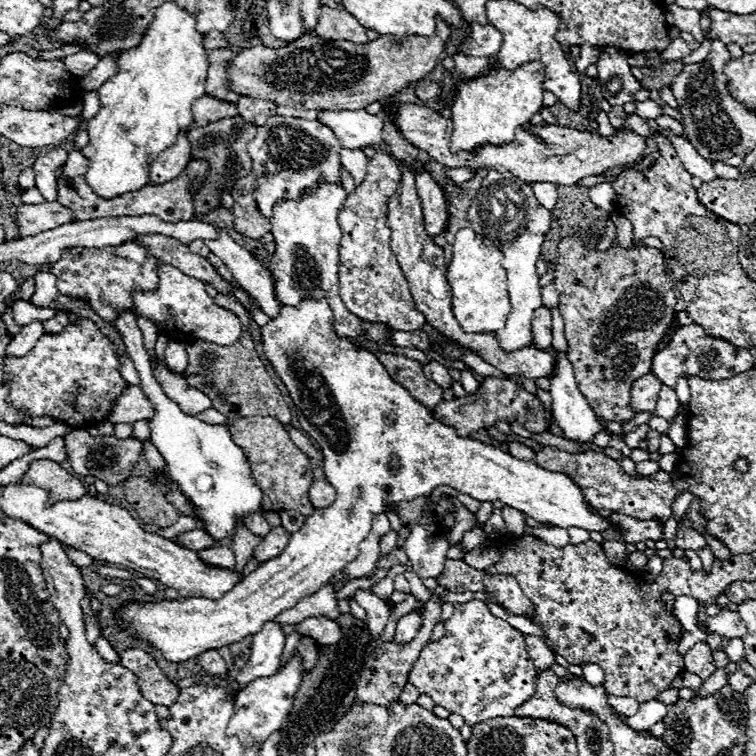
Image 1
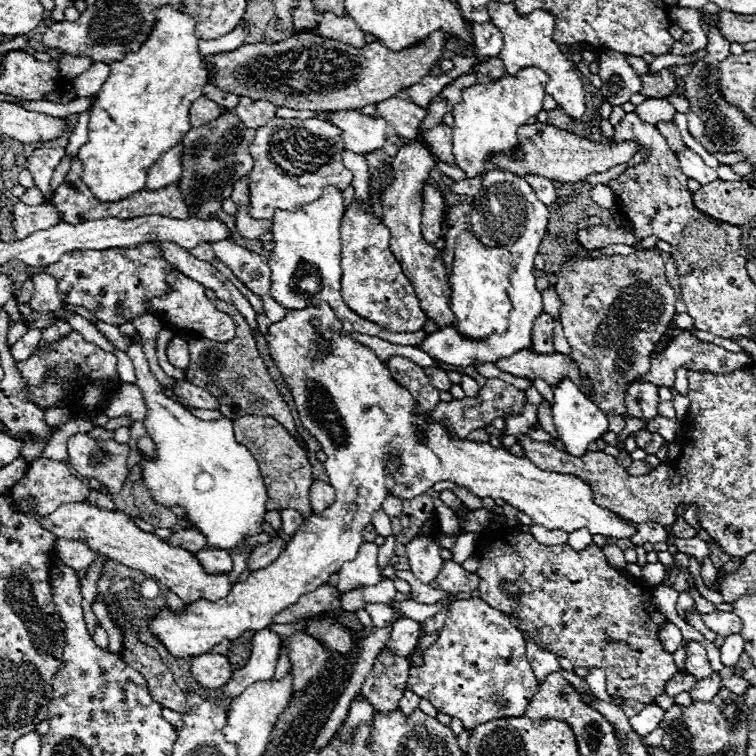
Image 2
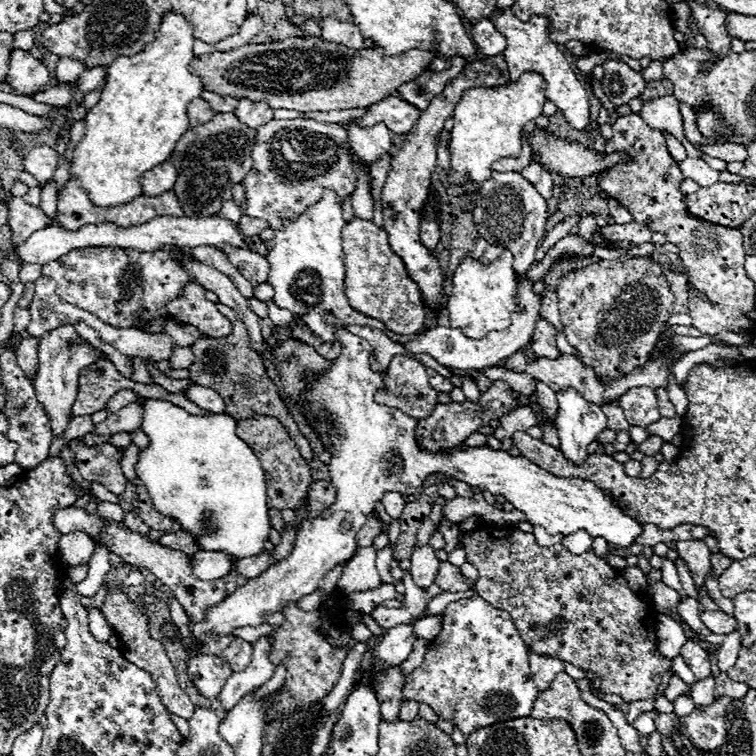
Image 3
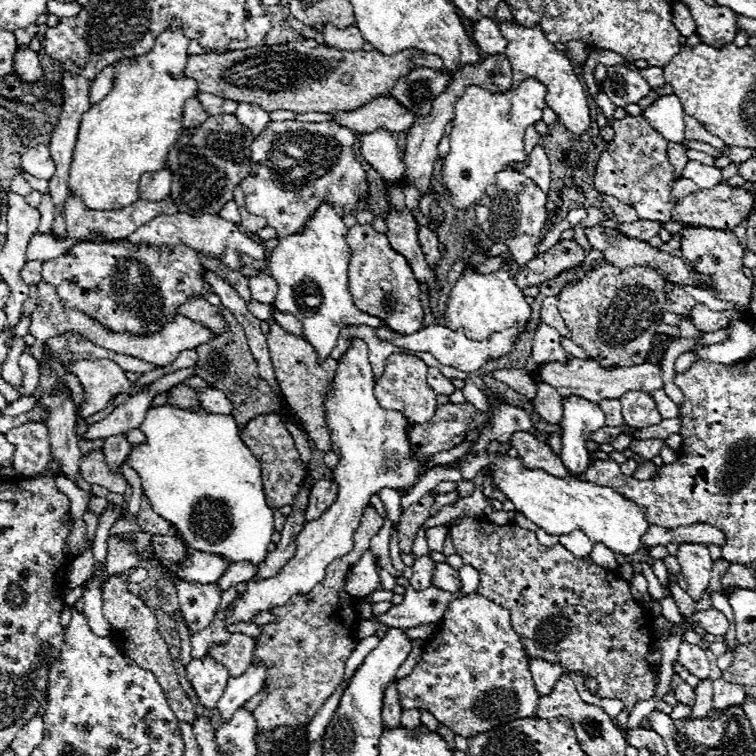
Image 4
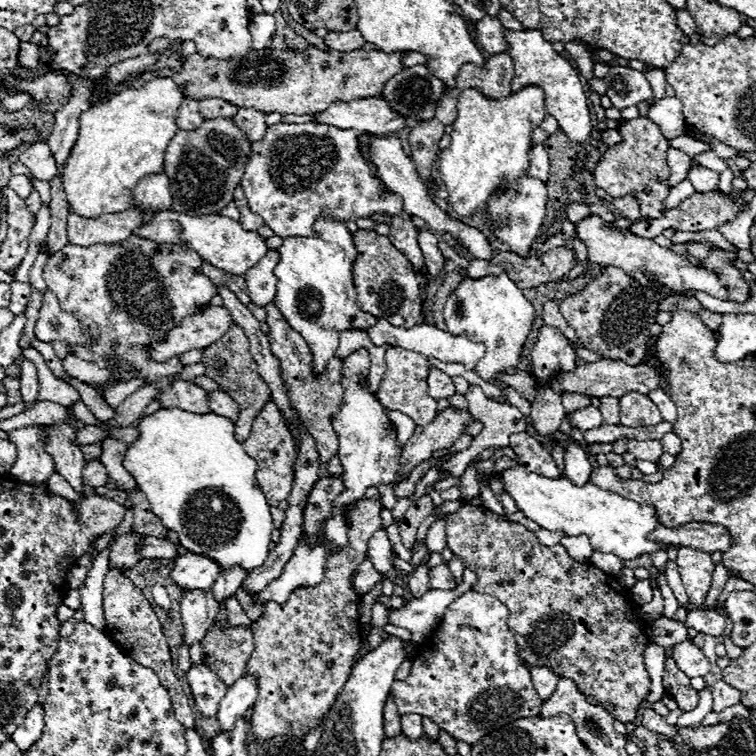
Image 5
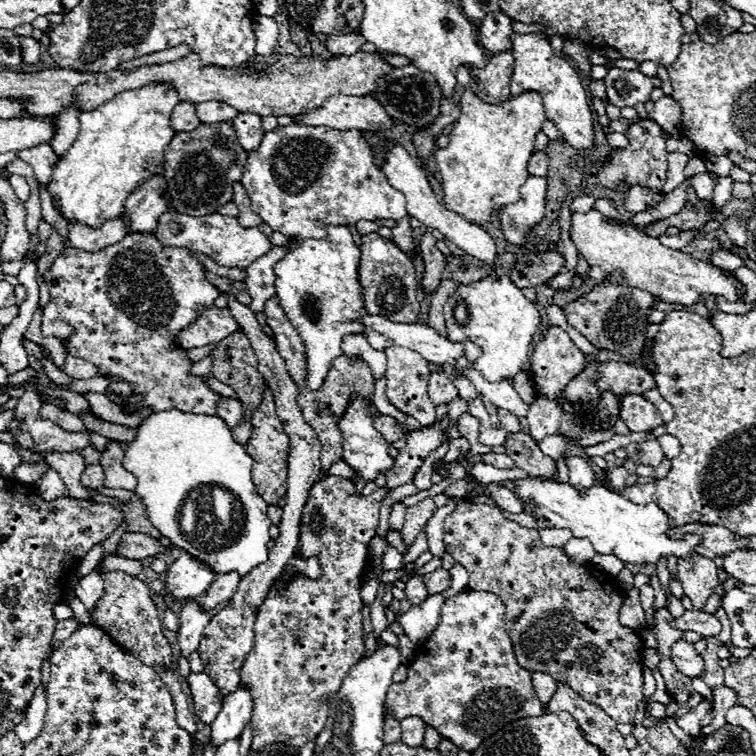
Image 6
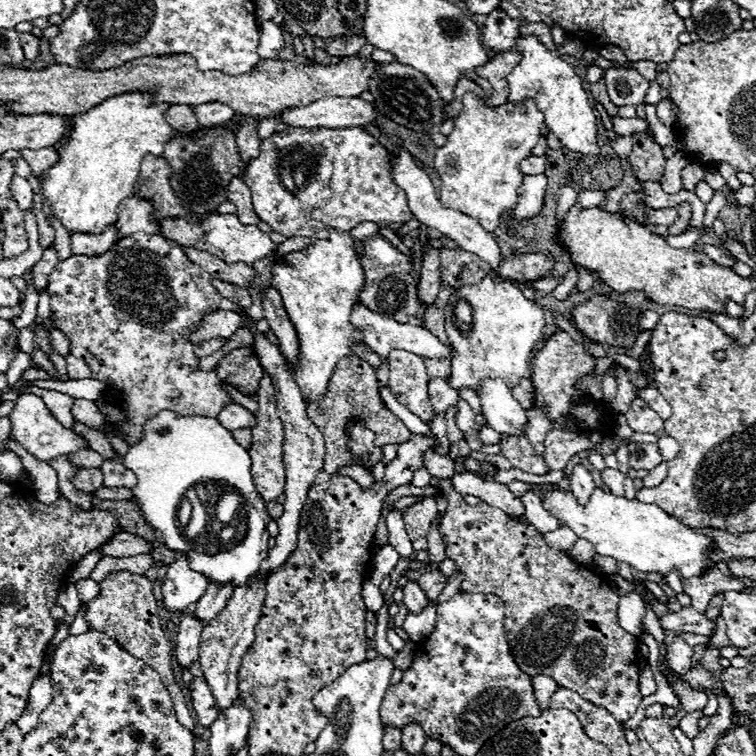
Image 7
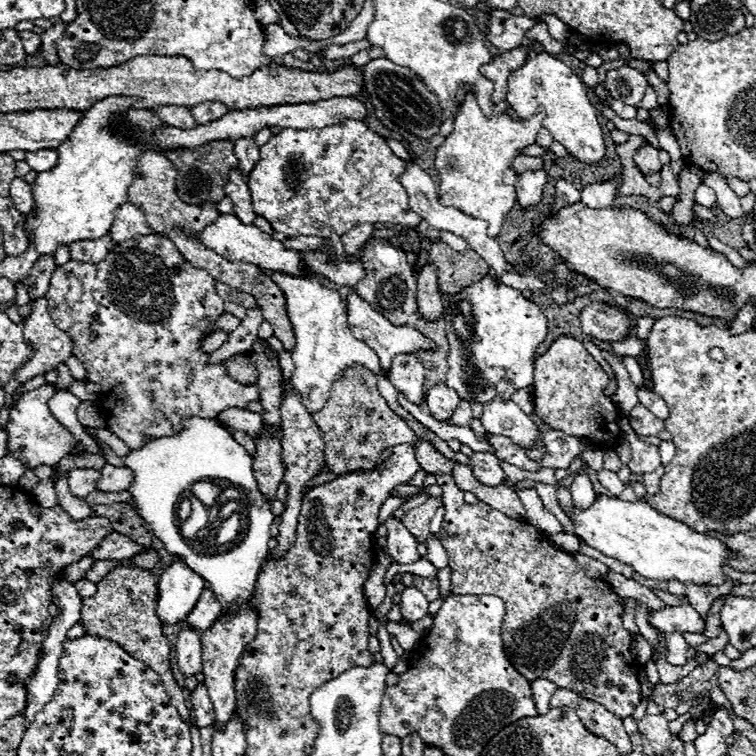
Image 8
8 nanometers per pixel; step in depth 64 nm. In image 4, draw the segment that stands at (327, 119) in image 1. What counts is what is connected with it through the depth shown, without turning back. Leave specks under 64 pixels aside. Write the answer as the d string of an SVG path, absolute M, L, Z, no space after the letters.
M376 130L370 134L360 134L362 156L372 164L384 182L398 182L404 178L406 166L394 136L388 130Z

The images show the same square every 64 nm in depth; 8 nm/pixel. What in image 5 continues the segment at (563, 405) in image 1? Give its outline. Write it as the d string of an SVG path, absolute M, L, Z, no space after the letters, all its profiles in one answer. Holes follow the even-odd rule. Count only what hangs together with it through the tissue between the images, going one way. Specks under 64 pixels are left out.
M588 406L584 410L578 410L578 412L570 412L568 414L572 426L580 428L582 432L590 430L590 428L598 428L602 424L602 414L596 406ZM570 444L566 454L564 454L564 466L566 466L566 478L572 480L578 486L584 486L590 482L590 474L592 474L592 466L588 462L588 454L578 446L578 444Z

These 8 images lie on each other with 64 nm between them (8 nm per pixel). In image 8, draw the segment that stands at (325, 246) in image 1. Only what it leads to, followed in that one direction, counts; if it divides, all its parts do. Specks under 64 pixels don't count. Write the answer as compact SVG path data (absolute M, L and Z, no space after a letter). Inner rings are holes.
M332 234L332 238L328 238L328 244L336 250L334 258L330 258L330 256L326 256L322 252L314 252L314 250L302 252L302 258L304 258L306 266L312 272L308 278L290 278L286 274L272 272L272 280L280 286L280 290L284 290L286 306L288 306L288 316L290 316L290 322L292 322L292 328L294 328L294 338L296 338L296 344L292 348L292 360L296 364L296 370L292 374L292 388L294 388L294 392L300 394L300 400L304 402L306 410L310 414L314 414L314 412L324 408L324 404L326 404L326 400L330 396L332 384L344 374L346 368L350 368L354 364L368 366L368 370L372 370L376 374L380 395L386 400L388 406L410 426L416 435L430 442L437 451L447 458L468 465L470 463L469 456L452 451L447 442L438 438L434 432L420 424L408 411L400 406L397 399L398 391L388 378L383 377L382 372L380 372L380 360L378 360L376 352L372 352L364 342L356 340L352 330L348 328L346 304L340 298L338 288L334 288L334 290L322 288L322 282L320 282L322 276L328 278L330 282L334 282L336 286L352 286L354 288L356 282L366 274L360 262L356 262L356 264L346 262L346 254L342 250L342 242L340 242L338 234ZM330 260L336 260L338 264L328 264Z

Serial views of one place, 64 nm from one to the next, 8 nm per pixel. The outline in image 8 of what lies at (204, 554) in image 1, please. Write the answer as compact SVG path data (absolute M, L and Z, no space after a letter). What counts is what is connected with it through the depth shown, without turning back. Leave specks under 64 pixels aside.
M184 562L170 564L158 582L158 618L164 626L182 622L196 606L206 580Z

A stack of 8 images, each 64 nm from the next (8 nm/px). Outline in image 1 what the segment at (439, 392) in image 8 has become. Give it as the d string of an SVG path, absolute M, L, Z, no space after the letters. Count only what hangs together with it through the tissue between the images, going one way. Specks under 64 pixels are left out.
M430 360L430 362L424 366L424 376L430 378L432 382L436 382L440 388L450 388L450 384L454 382L454 380L450 378L448 370L446 370L442 364L434 362L434 360Z

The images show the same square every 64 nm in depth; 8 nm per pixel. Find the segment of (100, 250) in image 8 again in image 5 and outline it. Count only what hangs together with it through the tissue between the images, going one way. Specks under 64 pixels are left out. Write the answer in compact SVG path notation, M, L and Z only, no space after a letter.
M128 208L118 214L104 214L96 220L86 220L76 214L68 214L68 240L76 246L94 244L118 244L134 234L142 224L140 210Z

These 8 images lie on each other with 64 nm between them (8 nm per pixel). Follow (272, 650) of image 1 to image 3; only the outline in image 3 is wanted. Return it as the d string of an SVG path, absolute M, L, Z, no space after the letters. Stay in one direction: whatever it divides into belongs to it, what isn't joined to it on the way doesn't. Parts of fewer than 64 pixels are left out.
M268 636L258 638L252 646L254 646L254 654L252 654L250 666L242 672L234 672L226 680L224 690L218 696L224 712L230 712L232 706L236 706L236 702L240 702L248 692L254 692L256 688L260 688L274 674L274 666L268 660L268 650L270 650Z

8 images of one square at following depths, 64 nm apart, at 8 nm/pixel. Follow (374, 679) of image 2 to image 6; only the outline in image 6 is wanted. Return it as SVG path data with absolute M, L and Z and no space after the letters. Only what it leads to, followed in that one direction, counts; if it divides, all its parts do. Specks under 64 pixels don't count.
M390 716L384 720L384 744L392 742L400 742L400 722Z

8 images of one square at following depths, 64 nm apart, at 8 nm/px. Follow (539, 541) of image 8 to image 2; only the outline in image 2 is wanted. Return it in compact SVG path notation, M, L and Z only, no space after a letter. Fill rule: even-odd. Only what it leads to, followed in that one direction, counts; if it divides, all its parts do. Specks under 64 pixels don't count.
M484 530L476 542L476 556L480 556L480 584L478 592L484 602L492 608L502 610L518 618L518 628L532 642L540 642L544 650L552 650L558 658L568 658L576 668L602 668L606 672L606 692L624 700L638 700L644 704L654 702L656 696L664 694L666 682L678 672L672 654L662 650L658 638L658 626L666 622L664 614L652 604L650 588L636 586L622 576L622 572L610 568L604 552L590 544L582 552L574 552L568 544L544 546L534 540L532 534L504 530ZM502 582L516 582L520 586L517 598L511 598L501 588Z

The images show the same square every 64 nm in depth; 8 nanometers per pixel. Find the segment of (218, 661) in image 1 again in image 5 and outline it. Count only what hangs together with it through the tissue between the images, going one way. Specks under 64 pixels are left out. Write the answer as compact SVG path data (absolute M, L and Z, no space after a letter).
M204 664L192 666L188 670L186 678L188 678L188 684L194 694L194 708L206 718L214 716L218 712L220 700L226 694L224 682L220 678L216 678L216 674Z

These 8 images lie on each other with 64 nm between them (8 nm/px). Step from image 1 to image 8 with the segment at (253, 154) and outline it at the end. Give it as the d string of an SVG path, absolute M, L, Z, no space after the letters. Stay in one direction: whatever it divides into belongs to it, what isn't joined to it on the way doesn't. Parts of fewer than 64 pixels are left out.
M348 120L348 122L340 122L340 124L334 124L334 126L326 126L326 128L308 128L308 130L292 130L292 128L284 128L280 130L276 136L272 136L262 148L260 148L260 162L256 164L256 168L250 172L248 176L248 186L250 186L250 194L252 194L252 206L254 206L254 212L258 216L264 216L270 226L276 230L276 232L282 232L286 236L330 236L332 232L336 234L346 234L348 230L352 230L354 226L358 224L376 224L376 222L392 222L392 224L400 224L402 228L418 228L420 224L420 216L416 212L410 210L408 206L408 194L404 190L404 186L398 182L400 174L404 174L404 168L406 168L406 162L402 158L398 158L388 146L386 146L386 140L380 138L376 132L372 132L364 122L360 120Z

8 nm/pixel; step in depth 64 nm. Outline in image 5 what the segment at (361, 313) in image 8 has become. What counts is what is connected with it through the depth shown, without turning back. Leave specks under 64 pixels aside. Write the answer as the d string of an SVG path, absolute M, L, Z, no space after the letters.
M378 318L378 322L368 328L368 336L372 338L372 344L376 344L376 346L388 344L388 346L416 350L416 352L424 354L424 358L436 358L440 362L458 362L458 364L464 364L468 370L472 370L476 366L476 362L484 356L484 350L486 350L484 344L474 344L466 336L452 336L450 332L438 330L436 326L430 326L430 324L418 324L414 328L400 328L400 326L392 326L384 318Z

